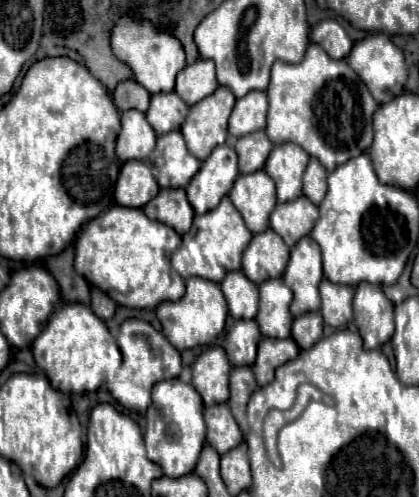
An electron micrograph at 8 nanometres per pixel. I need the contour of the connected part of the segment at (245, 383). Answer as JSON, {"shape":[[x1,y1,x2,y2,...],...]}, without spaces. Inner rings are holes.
{"shape":[[250,366,242,368,232,368,232,378,230,378,230,400,228,406,240,426,240,430,246,434,248,432,248,422,246,422,246,404,250,394,258,388,254,372]]}

